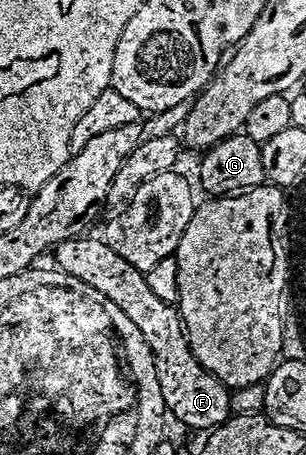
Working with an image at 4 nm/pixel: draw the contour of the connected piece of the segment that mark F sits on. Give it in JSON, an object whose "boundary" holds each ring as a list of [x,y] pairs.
{"boundary":[[[76,237],[58,243],[53,249],[54,266],[69,277],[77,277],[77,281],[85,281],[85,285],[93,285],[97,293],[105,293],[105,297],[109,297],[109,301],[113,301],[113,305],[137,325],[155,358],[163,405],[170,414],[172,411],[185,426],[203,432],[226,423],[232,414],[231,391],[196,361],[187,342],[183,321],[179,318],[178,306],[161,301],[161,297],[149,289],[146,274],[129,265],[121,253],[113,253],[106,238],[87,238]]]}

